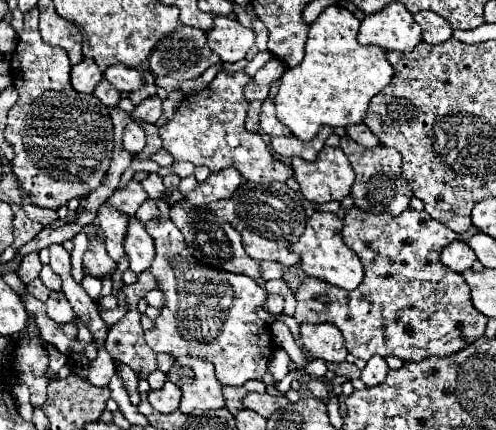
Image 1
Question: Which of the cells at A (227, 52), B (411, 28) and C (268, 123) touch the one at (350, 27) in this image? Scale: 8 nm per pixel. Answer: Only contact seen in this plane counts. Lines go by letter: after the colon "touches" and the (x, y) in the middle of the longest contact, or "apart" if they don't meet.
A: apart
B: touches (369, 44)
C: touches (278, 118)

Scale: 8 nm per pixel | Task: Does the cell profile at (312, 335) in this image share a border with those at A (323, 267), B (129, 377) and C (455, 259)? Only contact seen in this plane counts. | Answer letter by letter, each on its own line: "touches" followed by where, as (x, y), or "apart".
A: apart
B: apart
C: apart

